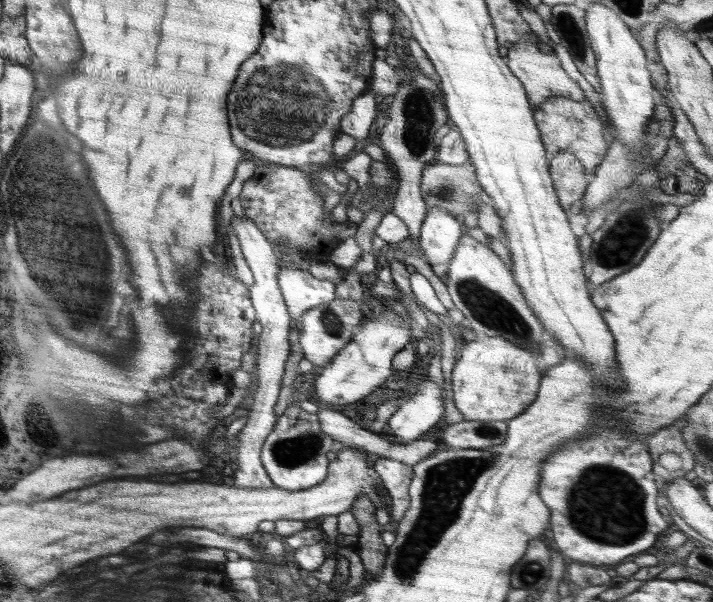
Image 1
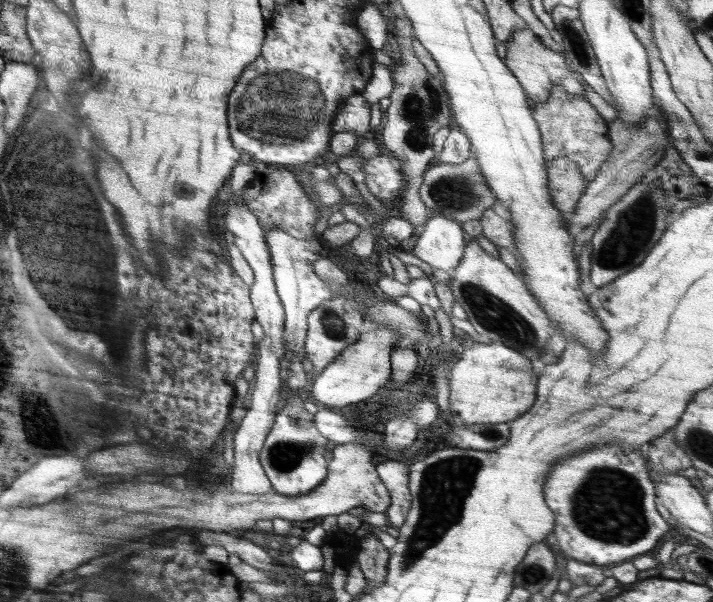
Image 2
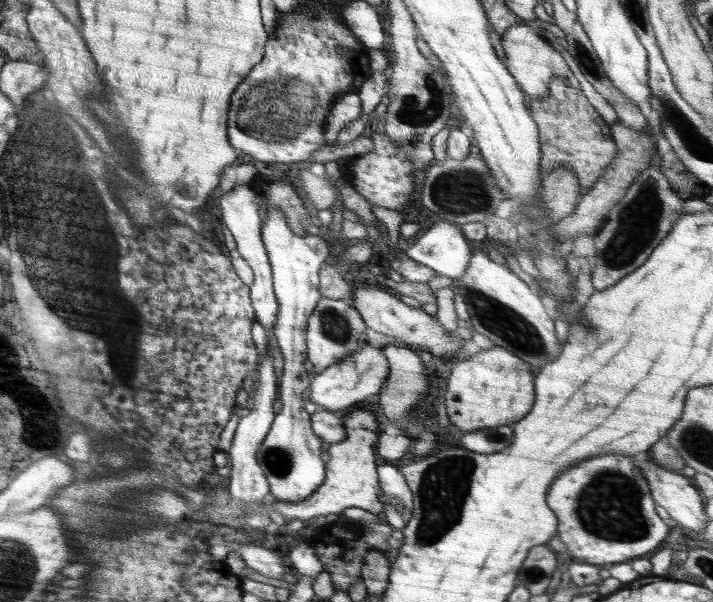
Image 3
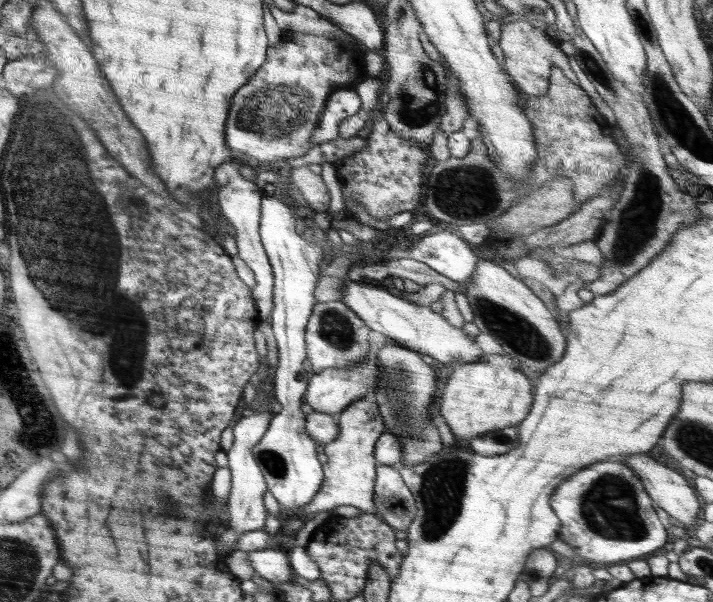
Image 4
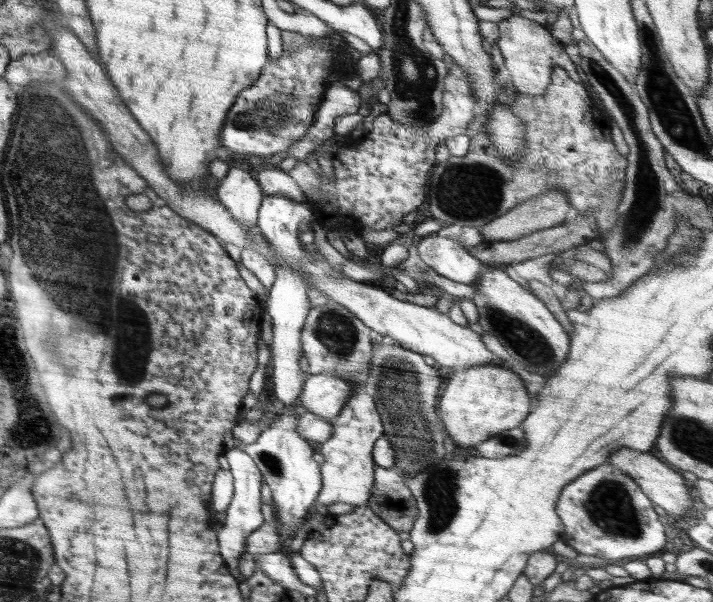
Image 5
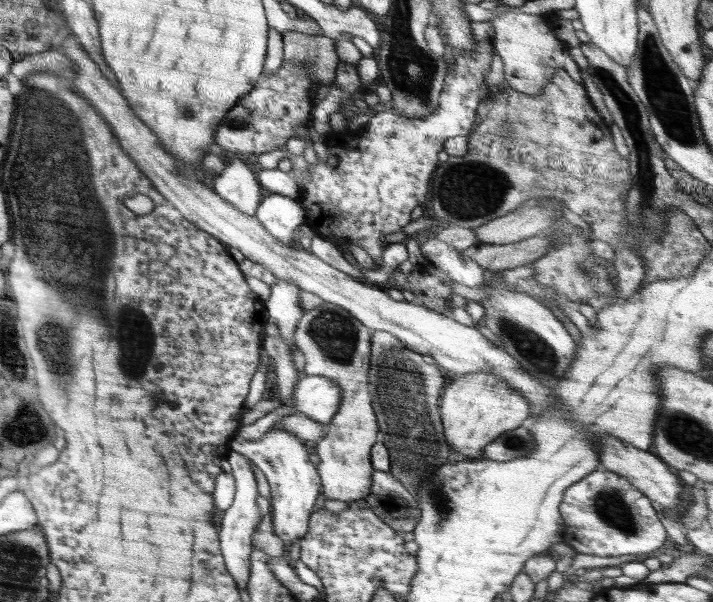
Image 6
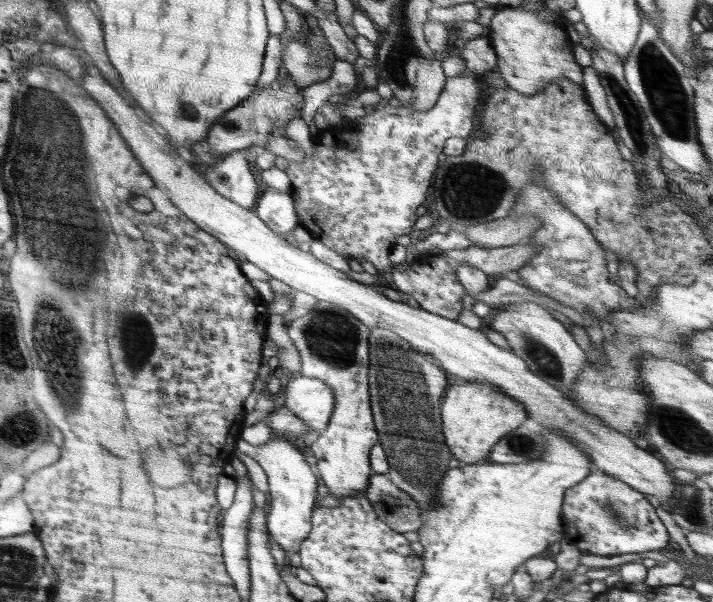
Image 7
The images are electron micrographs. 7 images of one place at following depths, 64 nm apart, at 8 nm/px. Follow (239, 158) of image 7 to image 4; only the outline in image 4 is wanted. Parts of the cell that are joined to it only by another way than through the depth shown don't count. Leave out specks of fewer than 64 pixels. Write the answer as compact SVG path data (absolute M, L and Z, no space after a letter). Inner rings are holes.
M240 175L234 181L230 180L227 186L222 187L218 195L218 204L221 207L224 220L234 228L238 256L246 262L255 274L256 285L251 288L252 300L254 300L258 317L260 320L266 321L270 318L270 312L274 308L274 303L272 303L274 274L259 235L262 196L264 194L255 182L245 180Z

